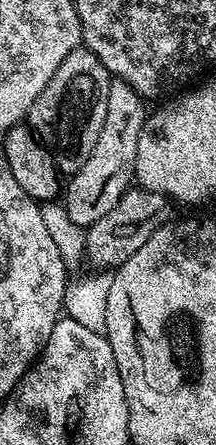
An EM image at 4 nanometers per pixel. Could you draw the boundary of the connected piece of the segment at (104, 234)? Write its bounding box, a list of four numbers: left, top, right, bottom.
[83,186,173,269]

